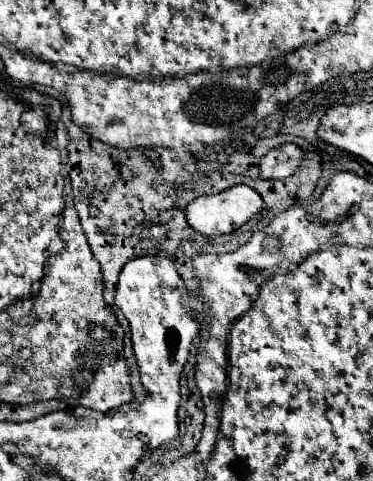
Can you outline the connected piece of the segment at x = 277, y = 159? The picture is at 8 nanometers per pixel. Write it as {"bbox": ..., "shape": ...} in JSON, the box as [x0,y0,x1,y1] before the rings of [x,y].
{"bbox":[261,143,303,179],"shape":[[[285,143],[271,149],[261,159],[261,177],[263,179],[287,179],[299,167],[303,151],[295,143]]]}

